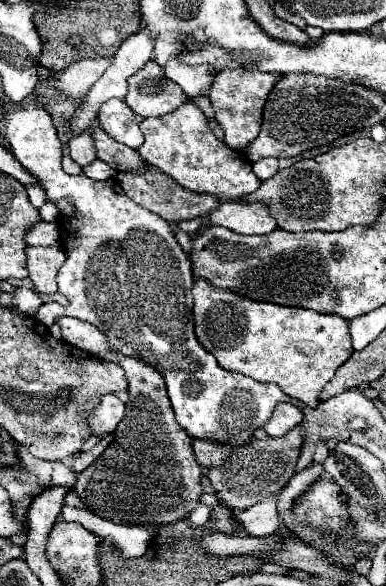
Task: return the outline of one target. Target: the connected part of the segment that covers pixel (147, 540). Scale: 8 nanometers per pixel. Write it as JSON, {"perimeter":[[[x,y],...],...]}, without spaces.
{"perimeter":[[[63,505],[63,519],[81,523],[87,531],[97,535],[99,539],[109,539],[113,549],[117,549],[127,559],[145,555],[145,551],[147,551],[147,547],[151,545],[151,539],[153,539],[153,535],[143,527],[115,525],[113,521],[97,517],[89,509]]]}

